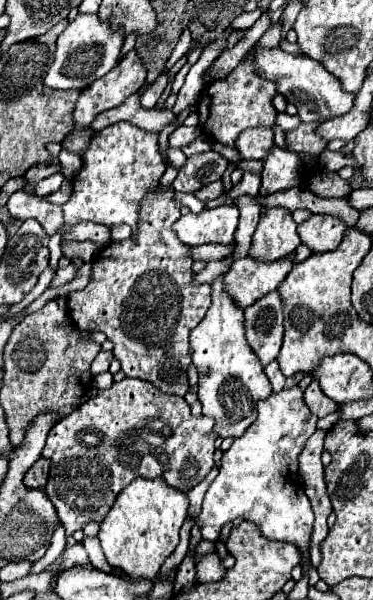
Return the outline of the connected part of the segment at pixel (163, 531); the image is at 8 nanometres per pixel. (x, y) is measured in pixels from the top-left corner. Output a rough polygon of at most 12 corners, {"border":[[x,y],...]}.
{"border":[[137,478],[99,530],[107,562],[155,578],[187,494]]}

